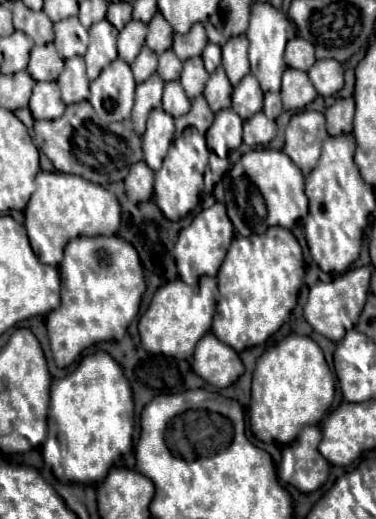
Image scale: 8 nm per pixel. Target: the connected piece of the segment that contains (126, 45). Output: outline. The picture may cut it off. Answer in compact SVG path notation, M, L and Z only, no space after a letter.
M131 20L129 24L125 24L125 28L119 32L119 40L117 40L119 58L125 60L127 64L131 64L135 60L135 56L139 54L141 46L145 44L145 38L147 38L147 24L143 24L139 20Z

